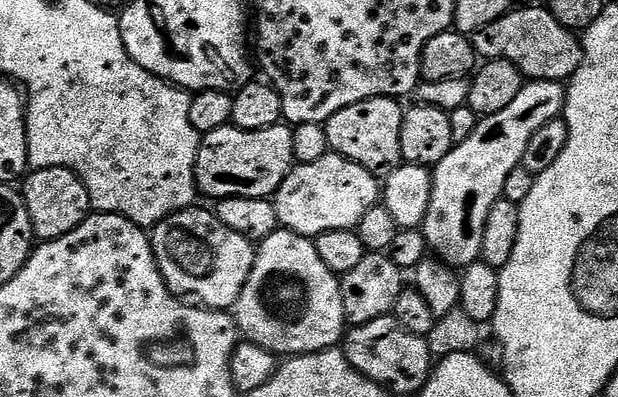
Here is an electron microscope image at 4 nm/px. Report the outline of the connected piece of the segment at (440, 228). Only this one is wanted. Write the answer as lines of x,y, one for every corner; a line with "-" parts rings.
529,80
518,99
493,117
481,117
474,135
466,143
453,145
451,151
432,169
432,194
430,207
422,232
428,240
428,248
439,260
445,261
457,271
480,260
482,231
486,228
486,215
490,207
504,196
506,179
510,171
520,166
526,155
526,143
546,123
557,120
563,114
568,101
563,81

